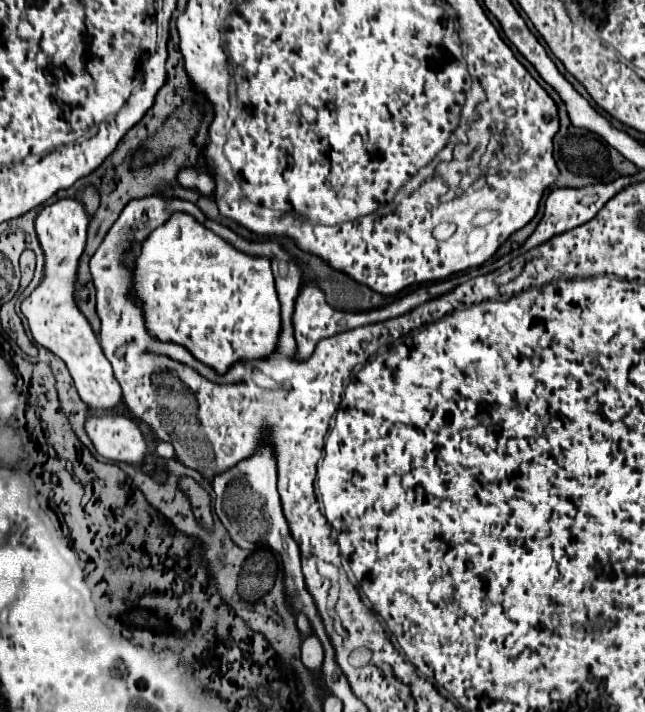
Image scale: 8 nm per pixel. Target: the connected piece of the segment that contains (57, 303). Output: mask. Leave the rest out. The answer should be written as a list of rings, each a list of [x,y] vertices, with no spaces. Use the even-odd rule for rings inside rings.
[[[70,198],[58,200],[46,206],[38,214],[36,234],[46,256],[44,280],[24,300],[22,312],[28,318],[34,342],[66,362],[80,398],[90,406],[90,410],[100,412],[100,410],[112,410],[120,404],[120,384],[116,382],[112,366],[102,354],[100,342],[94,336],[88,320],[82,316],[82,312],[74,302],[74,282],[76,282],[78,258],[86,244],[86,228],[88,228],[88,216],[84,206]]]

